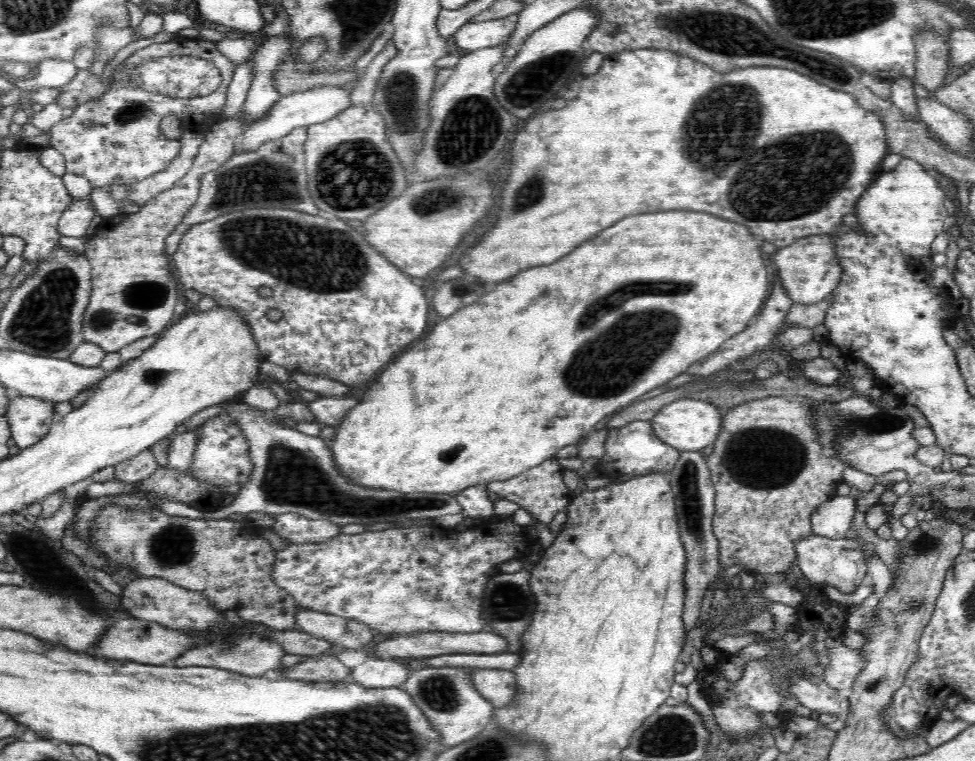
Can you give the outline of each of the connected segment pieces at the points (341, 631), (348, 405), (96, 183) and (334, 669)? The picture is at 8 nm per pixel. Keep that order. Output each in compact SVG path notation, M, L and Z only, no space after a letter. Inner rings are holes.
M299 607L296 612L296 624L300 631L308 632L316 638L326 638L332 645L338 644L338 638L344 636L348 628L348 620L345 618L303 607Z
M320 396L314 402L308 402L308 409L318 418L318 424L338 428L358 402L354 398Z
M178 36L166 43L151 44L144 49L136 51L116 67L113 73L113 85L96 102L78 105L73 109L73 114L70 117L64 117L64 120L60 120L58 124L52 126L50 129L50 146L62 153L68 176L88 180L92 184L93 189L102 188L106 190L112 186L112 183L115 183L116 186L130 186L132 183L145 180L148 176L164 170L170 164L170 161L178 156L181 147L179 139L174 138L174 140L170 140L162 136L161 123L164 122L166 116L175 114L179 118L184 130L207 132L213 124L215 125L220 121L222 110L226 106L226 92L228 92L230 81L233 78L234 69L234 63L226 55L218 52L215 42ZM182 55L194 55L214 63L225 75L222 84L210 94L196 95L194 98L172 98L160 93L150 92L144 89L144 87L130 83L128 75L124 73L124 70L138 68L146 63L149 58L157 59L165 56Z
M328 652L314 655L303 660L300 664L282 668L282 678L306 680L306 682L342 682L352 680L352 671L346 667L334 654Z

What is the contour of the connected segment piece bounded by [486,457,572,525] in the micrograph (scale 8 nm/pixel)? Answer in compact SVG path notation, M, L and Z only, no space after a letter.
M554 457L512 478L488 482L486 486L488 490L499 494L501 496L500 498L511 500L518 504L519 508L524 508L536 521L544 525L550 525L558 515L558 512L570 504L572 490L567 488L564 481L562 481L563 470L564 468L558 464L558 460Z

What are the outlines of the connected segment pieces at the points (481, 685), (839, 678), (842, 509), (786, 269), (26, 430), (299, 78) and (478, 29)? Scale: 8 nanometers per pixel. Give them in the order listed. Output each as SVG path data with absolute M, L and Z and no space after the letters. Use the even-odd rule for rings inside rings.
M471 668L472 683L495 708L510 706L516 700L518 681L511 670L496 668Z
M828 638L826 652L830 658L830 665L823 668L824 681L837 691L852 688L858 674L867 666L867 658L862 655L862 649L848 648L840 638Z
M836 494L834 498L817 506L813 513L811 520L814 534L831 539L842 539L846 533L851 531L852 521L856 514L856 498L851 495L842 496Z
M831 233L804 236L800 240L778 249L773 255L773 268L777 269L777 276L782 281L785 291L789 294L793 304L812 304L831 296L837 284L841 281L842 267L834 252Z
M12 393L10 404L4 417L8 419L11 437L16 442L16 446L20 447L20 449L28 449L38 444L38 441L52 428L54 420L57 419L54 409L55 404L52 402L45 402L40 398L20 396Z
M281 67L276 74L274 74L274 85L276 91L284 95L310 90L310 88L318 88L320 86L342 86L351 80L356 79L357 69L336 71L336 72L318 72L306 74L305 72L298 72L289 67Z
M512 14L486 22L468 21L454 33L454 40L460 49L468 52L508 44L518 19L518 15Z

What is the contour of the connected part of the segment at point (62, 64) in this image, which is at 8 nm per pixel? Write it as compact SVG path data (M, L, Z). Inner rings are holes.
M44 58L36 63L36 75L30 79L15 81L18 95L30 95L40 88L62 88L72 82L78 68L72 62L59 58Z

